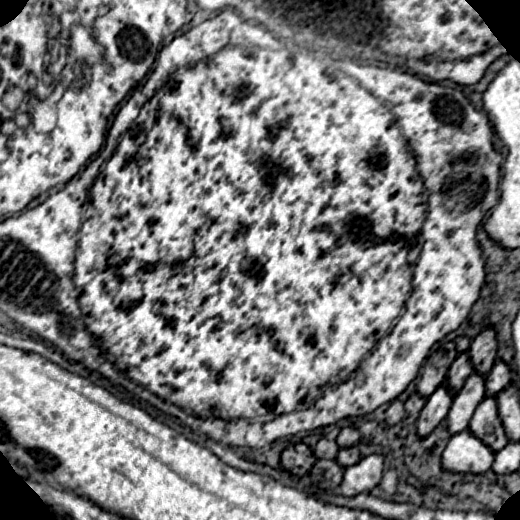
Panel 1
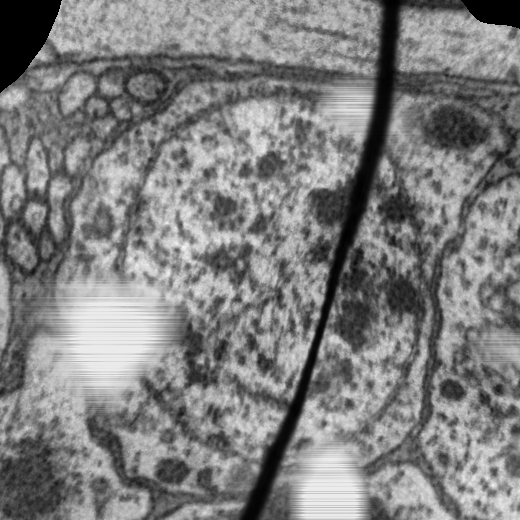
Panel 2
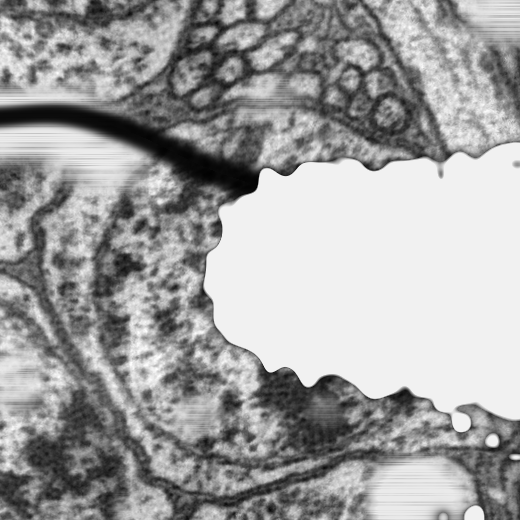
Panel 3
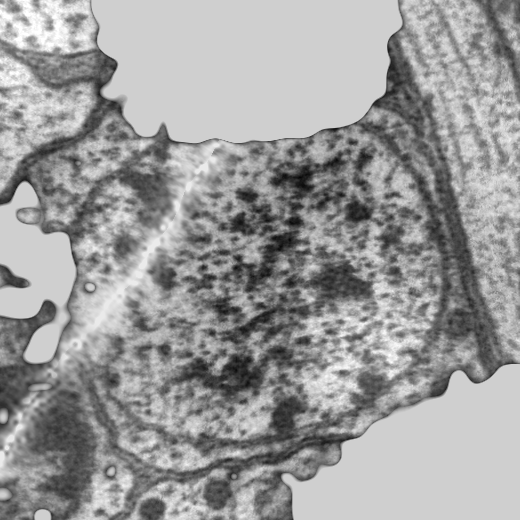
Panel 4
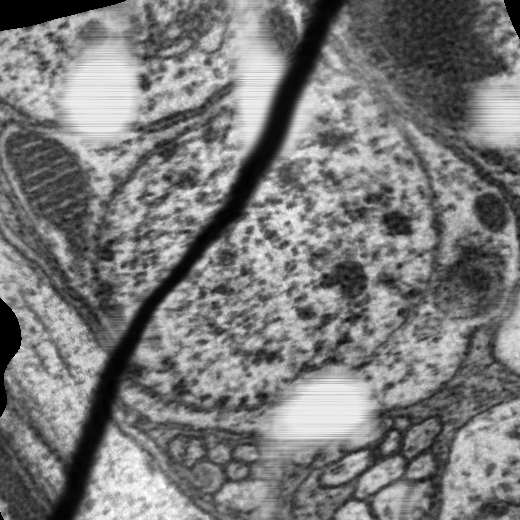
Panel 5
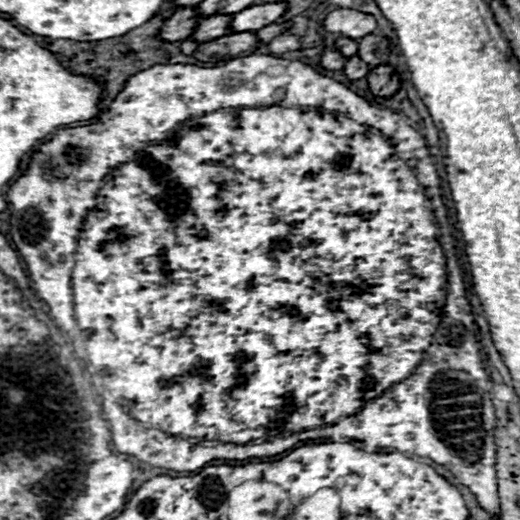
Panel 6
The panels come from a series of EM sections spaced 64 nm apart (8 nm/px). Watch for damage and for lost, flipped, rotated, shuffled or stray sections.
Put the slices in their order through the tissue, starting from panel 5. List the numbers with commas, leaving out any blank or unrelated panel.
5, 1, 6, 4, 2, 3

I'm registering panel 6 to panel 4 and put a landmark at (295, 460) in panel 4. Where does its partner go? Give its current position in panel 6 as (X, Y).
(291, 461)

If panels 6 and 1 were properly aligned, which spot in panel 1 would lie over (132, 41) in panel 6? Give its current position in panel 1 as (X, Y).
(504, 313)

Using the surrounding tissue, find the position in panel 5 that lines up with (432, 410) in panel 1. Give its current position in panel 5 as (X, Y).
(338, 472)

